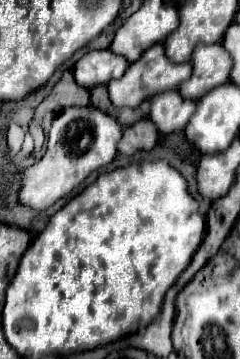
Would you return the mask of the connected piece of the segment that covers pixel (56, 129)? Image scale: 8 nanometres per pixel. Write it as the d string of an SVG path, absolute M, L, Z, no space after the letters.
M68 107L54 121L48 133L46 155L22 175L22 203L36 211L48 209L60 197L68 195L92 171L108 165L116 155L116 145L122 137L118 121L96 107Z

